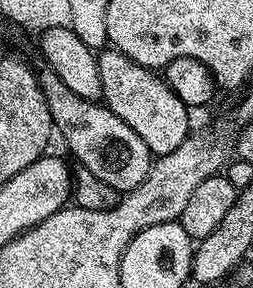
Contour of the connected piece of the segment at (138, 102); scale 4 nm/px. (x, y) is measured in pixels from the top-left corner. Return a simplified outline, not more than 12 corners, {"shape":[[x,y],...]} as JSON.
{"shape":[[113,46],[102,100],[155,157],[192,131],[191,109],[155,69]]}

